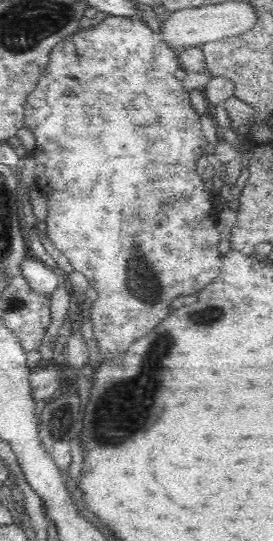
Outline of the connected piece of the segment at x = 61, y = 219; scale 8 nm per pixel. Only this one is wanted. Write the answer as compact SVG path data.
M107 16L95 26L74 32L58 42L50 52L49 64L45 67L41 80L25 103L24 123L36 138L36 147L31 156L36 160L35 185L47 196L46 234L57 250L63 253L73 267L73 271L84 274L90 288L97 291L99 298L93 302L90 318L93 323L94 340L99 346L99 357L113 360L125 356L137 340L150 334L171 312L171 302L180 295L198 295L212 284L222 272L222 254L219 252L219 232L216 229L217 211L210 184L197 174L197 160L205 154L207 141L201 131L201 115L189 101L189 92L177 80L175 73L180 70L177 51L162 41L161 35L153 32L140 18L128 16Z

